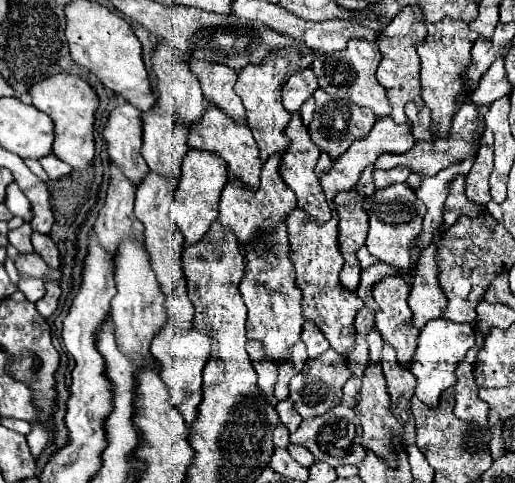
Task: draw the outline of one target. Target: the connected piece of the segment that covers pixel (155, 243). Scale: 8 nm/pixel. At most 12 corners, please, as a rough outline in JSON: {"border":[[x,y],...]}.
{"border":[[149,169],[135,215],[181,329],[193,319],[181,267],[183,235],[169,217],[171,179]]}

